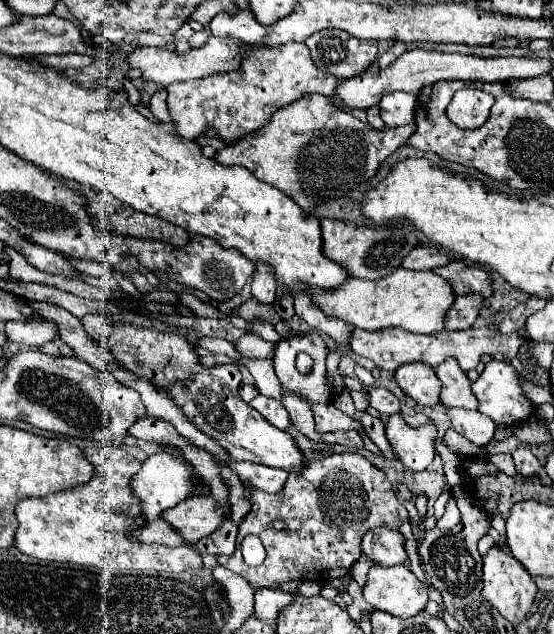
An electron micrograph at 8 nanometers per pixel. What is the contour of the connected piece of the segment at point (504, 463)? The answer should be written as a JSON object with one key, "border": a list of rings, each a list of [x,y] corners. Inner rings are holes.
{"border":[[[492,454],[492,456],[488,456],[488,460],[490,460],[490,462],[492,462],[500,472],[504,472],[504,474],[512,476],[516,482],[522,482],[522,480],[524,480],[524,478],[516,472],[514,462],[512,462],[510,454]]]}

